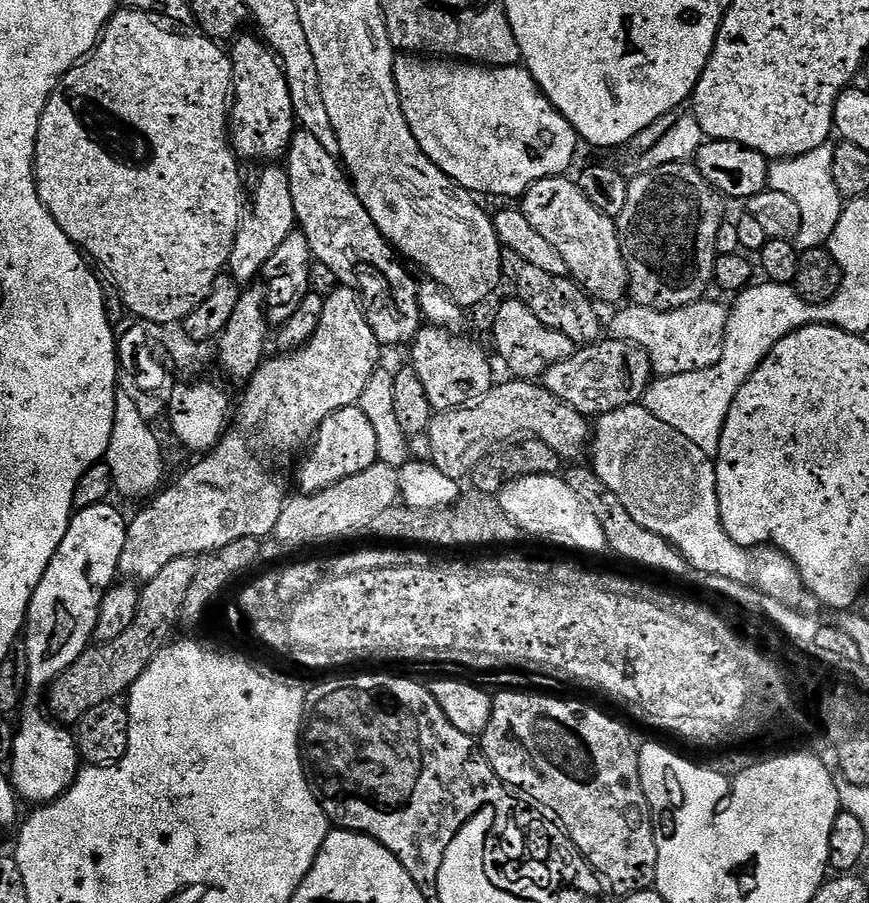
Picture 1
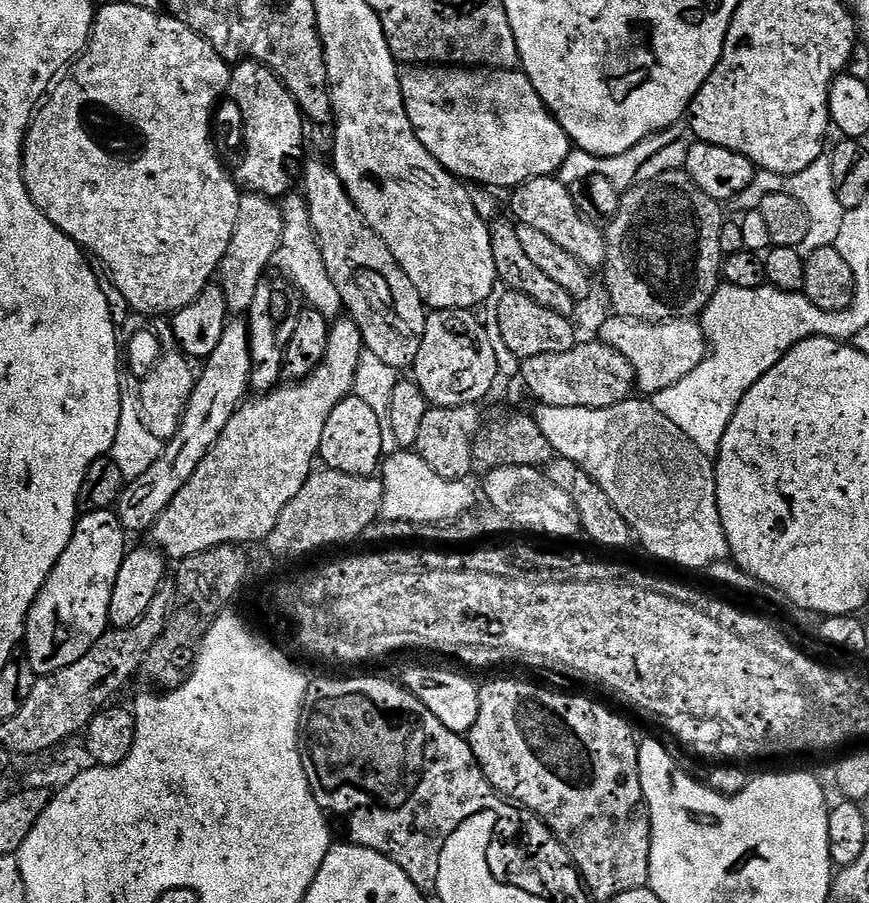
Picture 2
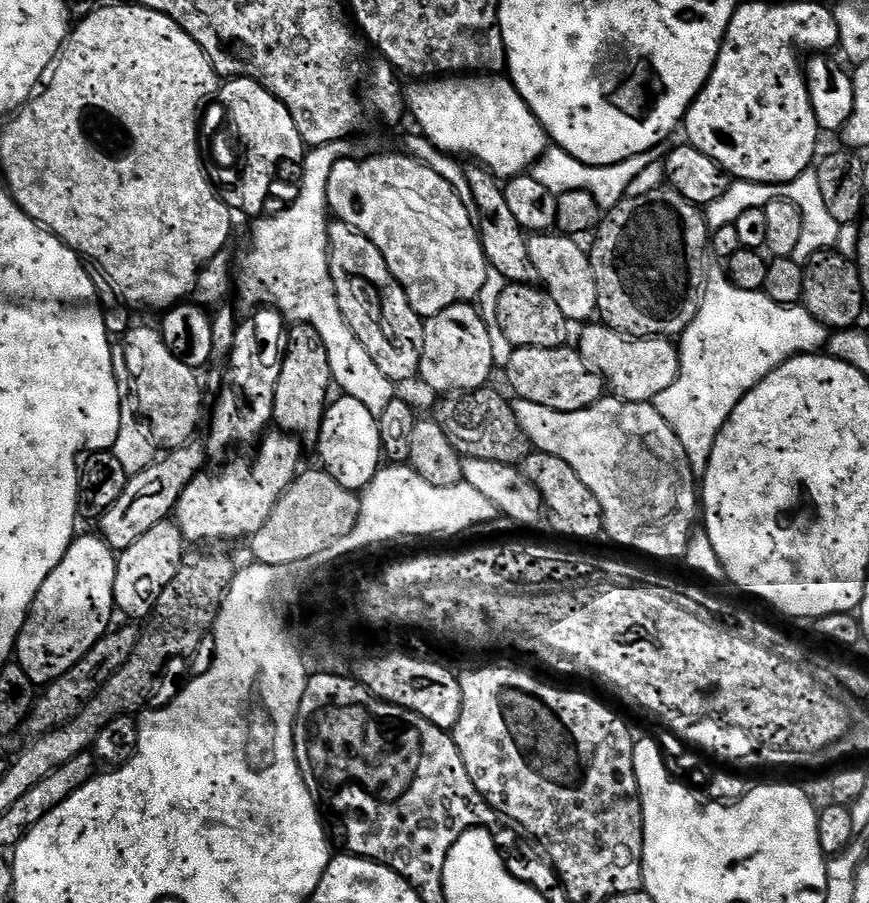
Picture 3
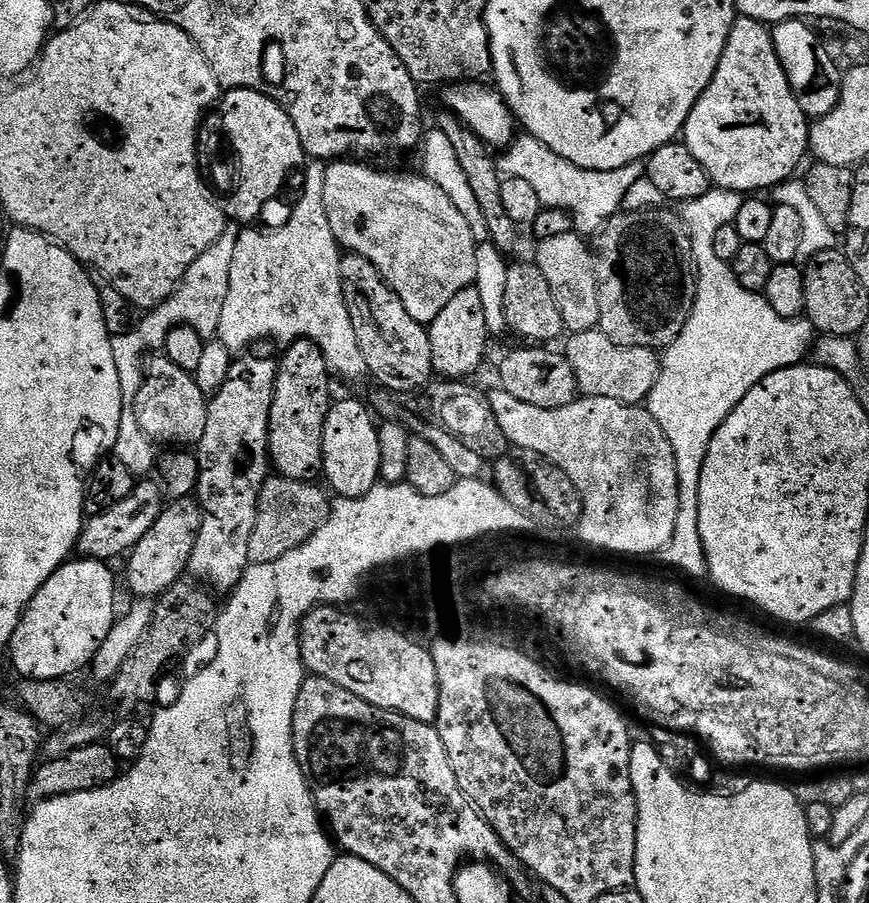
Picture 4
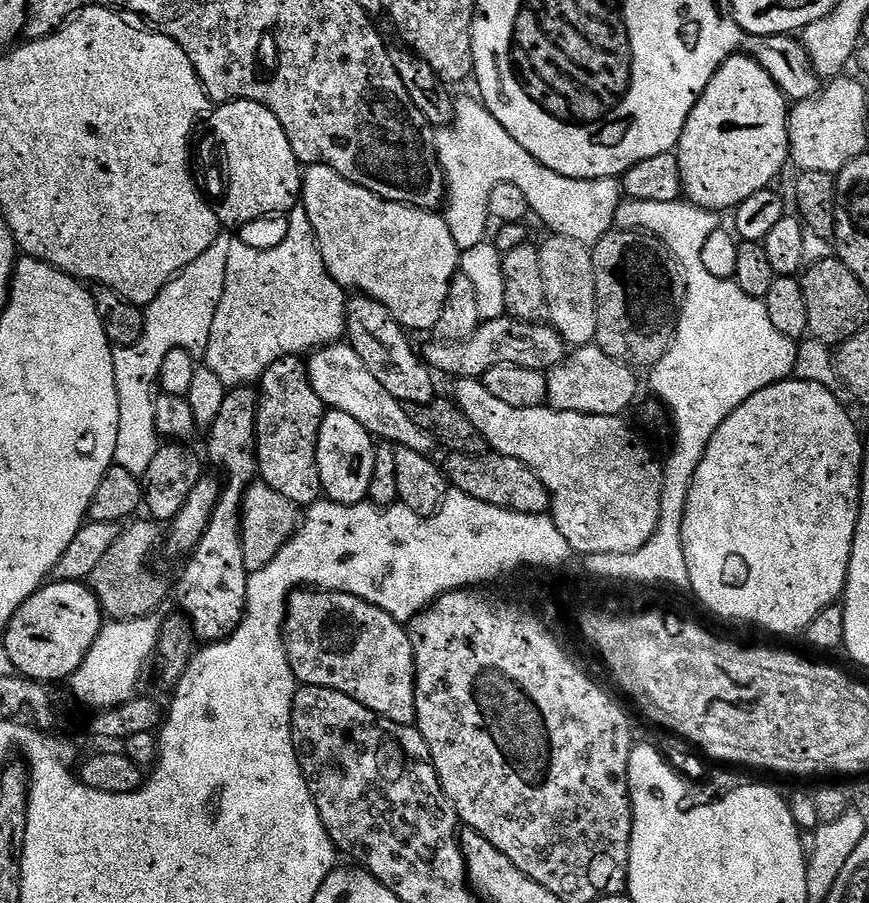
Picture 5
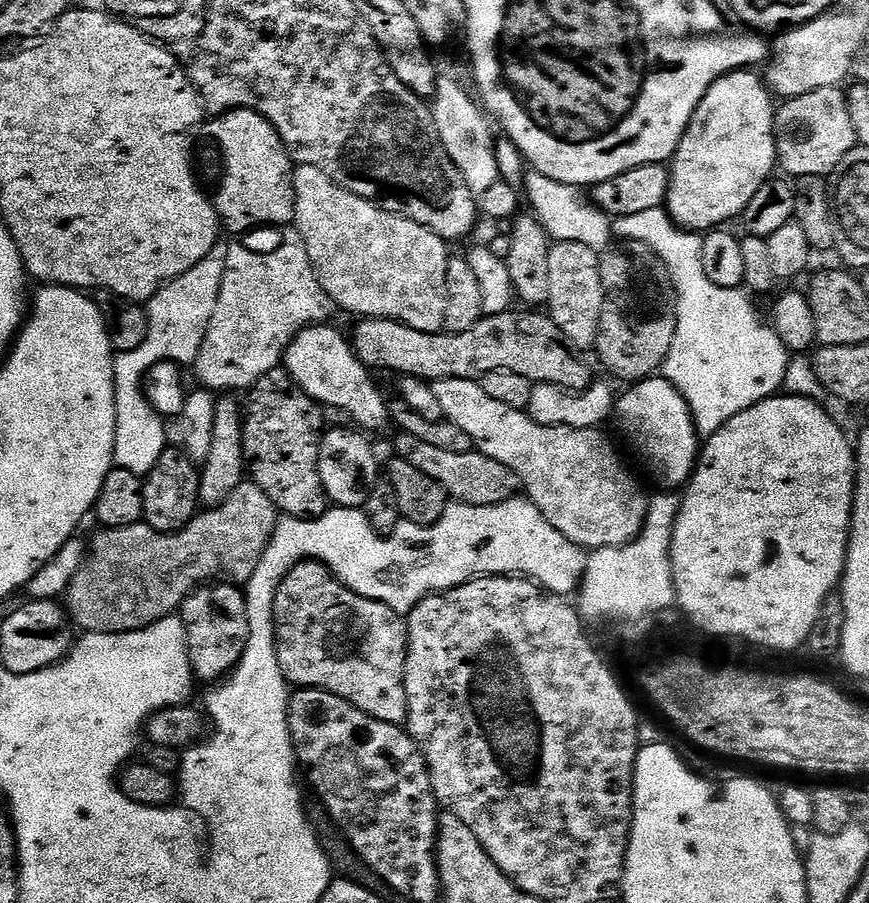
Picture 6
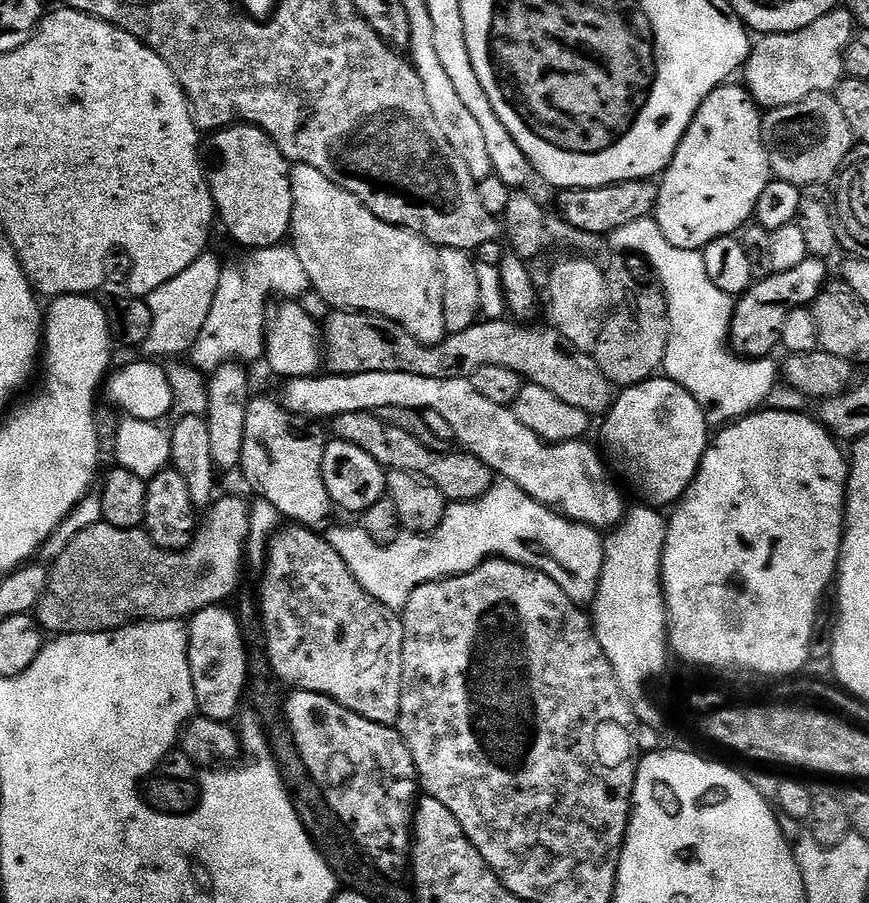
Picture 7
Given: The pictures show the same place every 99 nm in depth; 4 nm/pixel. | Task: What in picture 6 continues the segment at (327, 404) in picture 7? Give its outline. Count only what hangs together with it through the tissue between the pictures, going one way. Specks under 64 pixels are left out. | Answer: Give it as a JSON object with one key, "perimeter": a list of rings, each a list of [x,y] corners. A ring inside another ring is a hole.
{"perimeter":[[[437,380],[432,384],[446,419],[466,434],[470,434],[472,447],[477,452],[510,466],[518,474],[527,499],[539,510],[570,542],[579,548],[595,550],[598,548],[620,548],[629,544],[642,530],[648,513],[649,497],[644,496],[644,488],[636,481],[636,476],[624,465],[618,449],[612,445],[610,437],[600,428],[567,428],[566,426],[542,426],[528,416],[527,411],[519,412],[503,402],[498,402],[482,390],[474,380]]]}

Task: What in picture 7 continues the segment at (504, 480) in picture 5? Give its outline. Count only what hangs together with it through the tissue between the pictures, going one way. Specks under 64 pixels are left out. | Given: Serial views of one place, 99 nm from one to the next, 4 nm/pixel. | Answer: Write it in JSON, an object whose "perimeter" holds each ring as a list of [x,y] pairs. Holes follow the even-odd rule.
{"perimeter":[[[355,412],[354,414],[342,414],[331,421],[331,435],[342,442],[348,442],[350,446],[358,446],[358,450],[364,450],[374,458],[385,470],[393,472],[409,472],[412,476],[418,476],[421,480],[432,484],[443,494],[448,502],[474,502],[482,498],[489,492],[494,483],[494,473],[486,462],[482,462],[478,457],[471,456],[469,452],[463,450],[449,450],[447,452],[431,452],[418,442],[418,438],[406,434],[406,430],[398,430],[398,426],[390,426],[386,421],[380,419],[374,412]]]}

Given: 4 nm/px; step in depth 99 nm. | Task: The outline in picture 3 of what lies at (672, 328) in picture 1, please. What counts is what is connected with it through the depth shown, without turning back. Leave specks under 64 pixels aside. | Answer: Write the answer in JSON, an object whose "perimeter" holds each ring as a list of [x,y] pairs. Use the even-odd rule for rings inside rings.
{"perimeter":[[[592,322],[580,336],[578,351],[589,366],[604,378],[605,385],[614,391],[615,399],[646,404],[655,402],[658,394],[674,386],[680,369],[680,350],[671,339],[662,336],[633,338],[622,335],[603,322]]]}

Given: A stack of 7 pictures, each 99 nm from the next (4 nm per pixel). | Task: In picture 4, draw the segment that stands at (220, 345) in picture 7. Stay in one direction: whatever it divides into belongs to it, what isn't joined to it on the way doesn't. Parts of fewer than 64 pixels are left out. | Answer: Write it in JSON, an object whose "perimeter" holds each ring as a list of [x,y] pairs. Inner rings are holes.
{"perimeter":[[[312,162],[307,165],[308,177],[304,180],[304,193],[292,208],[288,221],[273,232],[259,232],[256,226],[241,231],[238,246],[234,246],[234,262],[230,266],[230,290],[226,290],[226,306],[222,306],[222,322],[219,339],[234,354],[243,354],[253,344],[275,342],[287,346],[296,340],[313,340],[322,350],[329,373],[344,380],[356,380],[369,375],[366,358],[358,346],[354,334],[354,322],[350,322],[348,307],[342,294],[340,261],[342,249],[336,243],[334,230],[330,230],[330,218],[326,218],[324,205],[325,165]]]}

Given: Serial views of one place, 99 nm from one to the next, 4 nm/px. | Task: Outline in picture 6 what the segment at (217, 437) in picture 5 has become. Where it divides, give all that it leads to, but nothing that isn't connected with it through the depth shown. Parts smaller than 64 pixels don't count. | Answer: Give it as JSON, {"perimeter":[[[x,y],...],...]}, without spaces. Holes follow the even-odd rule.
{"perimeter":[[[209,582],[184,599],[178,615],[186,626],[188,661],[192,663],[195,679],[223,681],[246,650],[250,634],[247,595],[231,582]]]}

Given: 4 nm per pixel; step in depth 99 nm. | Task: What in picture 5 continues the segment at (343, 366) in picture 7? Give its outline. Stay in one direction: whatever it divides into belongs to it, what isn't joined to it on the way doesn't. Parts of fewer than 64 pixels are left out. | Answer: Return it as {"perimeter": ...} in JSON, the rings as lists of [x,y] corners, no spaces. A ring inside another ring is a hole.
{"perimeter":[[[505,315],[497,320],[485,320],[468,340],[449,342],[433,338],[422,348],[422,359],[433,373],[445,372],[451,378],[482,378],[493,366],[513,364],[547,373],[566,359],[564,339],[547,323],[531,324]]]}

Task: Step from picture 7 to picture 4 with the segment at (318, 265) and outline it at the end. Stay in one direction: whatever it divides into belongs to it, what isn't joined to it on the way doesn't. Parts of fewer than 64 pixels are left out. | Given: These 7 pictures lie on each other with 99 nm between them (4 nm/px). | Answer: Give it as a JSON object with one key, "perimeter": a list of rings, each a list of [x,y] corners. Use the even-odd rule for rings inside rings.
{"perimeter":[[[352,164],[349,168],[336,167],[340,166],[328,166],[324,170],[326,218],[330,218],[330,230],[334,230],[336,243],[345,253],[366,258],[375,266],[382,279],[392,287],[394,294],[398,294],[398,298],[402,298],[402,306],[406,306],[406,310],[410,313],[410,318],[414,318],[414,322],[425,326],[432,324],[434,318],[438,318],[438,314],[442,314],[442,306],[446,306],[446,302],[450,302],[450,298],[454,298],[454,294],[458,294],[458,290],[475,285],[475,252],[478,242],[470,230],[470,222],[466,222],[466,218],[462,218],[462,214],[458,214],[458,206],[454,206],[454,202],[450,202],[450,198],[446,198],[446,194],[442,194],[440,187],[434,182],[430,182],[428,177],[423,174],[391,176],[388,172],[375,172],[374,169],[367,168],[364,164]]]}

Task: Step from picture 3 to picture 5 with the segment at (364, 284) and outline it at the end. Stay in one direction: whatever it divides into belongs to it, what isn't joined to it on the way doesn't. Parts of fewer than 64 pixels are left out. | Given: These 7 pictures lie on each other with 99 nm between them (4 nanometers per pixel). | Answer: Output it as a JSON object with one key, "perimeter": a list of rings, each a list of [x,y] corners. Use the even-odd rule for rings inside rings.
{"perimeter":[[[356,294],[348,302],[347,343],[366,362],[366,370],[382,382],[383,388],[394,394],[401,404],[429,404],[437,399],[436,380],[431,368],[424,363],[421,353],[412,349],[409,333],[396,321],[394,314],[382,302],[363,294]]]}

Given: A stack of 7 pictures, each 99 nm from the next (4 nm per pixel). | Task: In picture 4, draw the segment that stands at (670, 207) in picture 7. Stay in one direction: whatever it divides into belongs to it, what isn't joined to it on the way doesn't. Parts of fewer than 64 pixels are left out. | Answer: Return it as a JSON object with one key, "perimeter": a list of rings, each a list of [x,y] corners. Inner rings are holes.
{"perimeter":[[[740,16],[733,24],[722,58],[712,80],[690,110],[684,124],[682,142],[702,162],[709,181],[717,188],[741,194],[760,194],[763,188],[776,188],[796,172],[796,167],[809,155],[808,130],[810,117],[804,113],[800,98],[782,70],[769,25],[748,16]]]}

